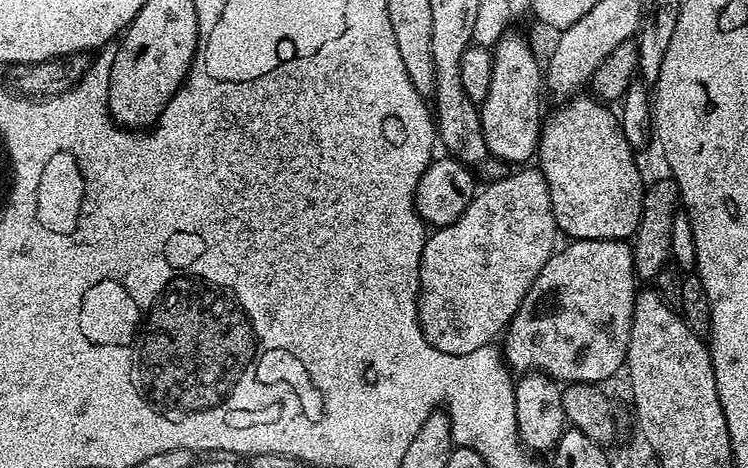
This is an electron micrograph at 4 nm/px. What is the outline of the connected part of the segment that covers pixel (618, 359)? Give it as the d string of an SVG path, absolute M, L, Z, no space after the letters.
M572 240L553 252L530 286L522 306L503 333L502 355L516 374L544 373L557 382L599 385L625 367L636 305L638 277L631 243L622 240Z

